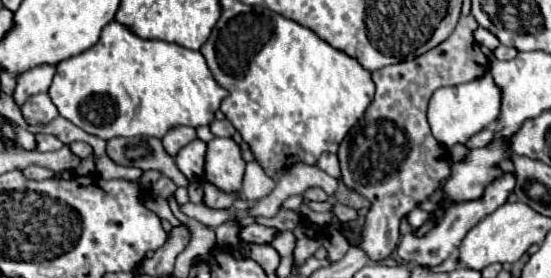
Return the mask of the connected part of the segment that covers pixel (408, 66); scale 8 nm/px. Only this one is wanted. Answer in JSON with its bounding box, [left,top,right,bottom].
[337,16,489,260]

